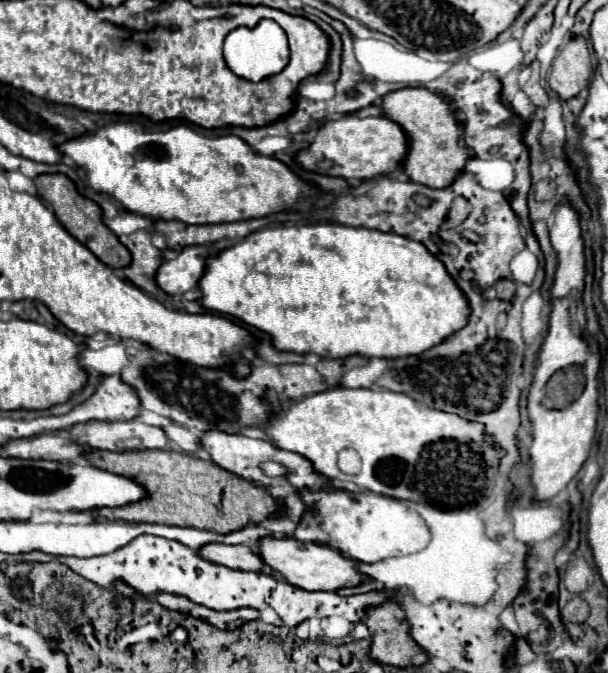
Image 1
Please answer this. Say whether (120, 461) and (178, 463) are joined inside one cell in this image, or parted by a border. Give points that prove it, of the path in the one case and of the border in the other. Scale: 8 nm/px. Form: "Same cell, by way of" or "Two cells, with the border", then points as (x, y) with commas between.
Same cell, by way of (149, 464)

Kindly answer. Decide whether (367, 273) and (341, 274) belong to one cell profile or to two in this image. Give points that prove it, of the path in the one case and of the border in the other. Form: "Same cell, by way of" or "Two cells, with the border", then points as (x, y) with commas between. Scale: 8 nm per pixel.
Same cell, by way of (354, 276)

